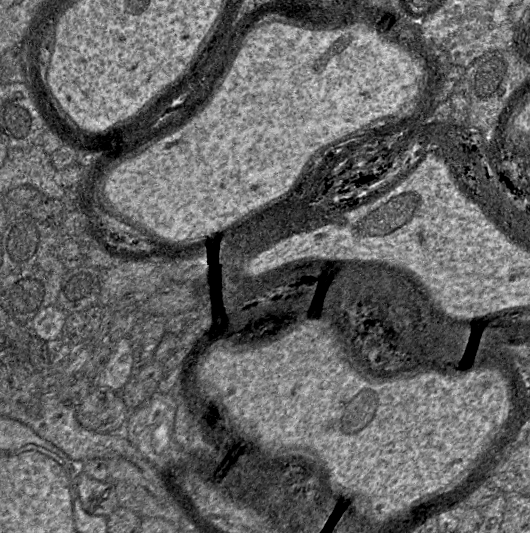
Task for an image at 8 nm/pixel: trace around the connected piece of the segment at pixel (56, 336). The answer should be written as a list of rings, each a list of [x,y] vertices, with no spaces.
[[[57,305],[48,306],[39,311],[30,321],[29,329],[34,336],[48,344],[57,343],[61,337],[67,313]]]

